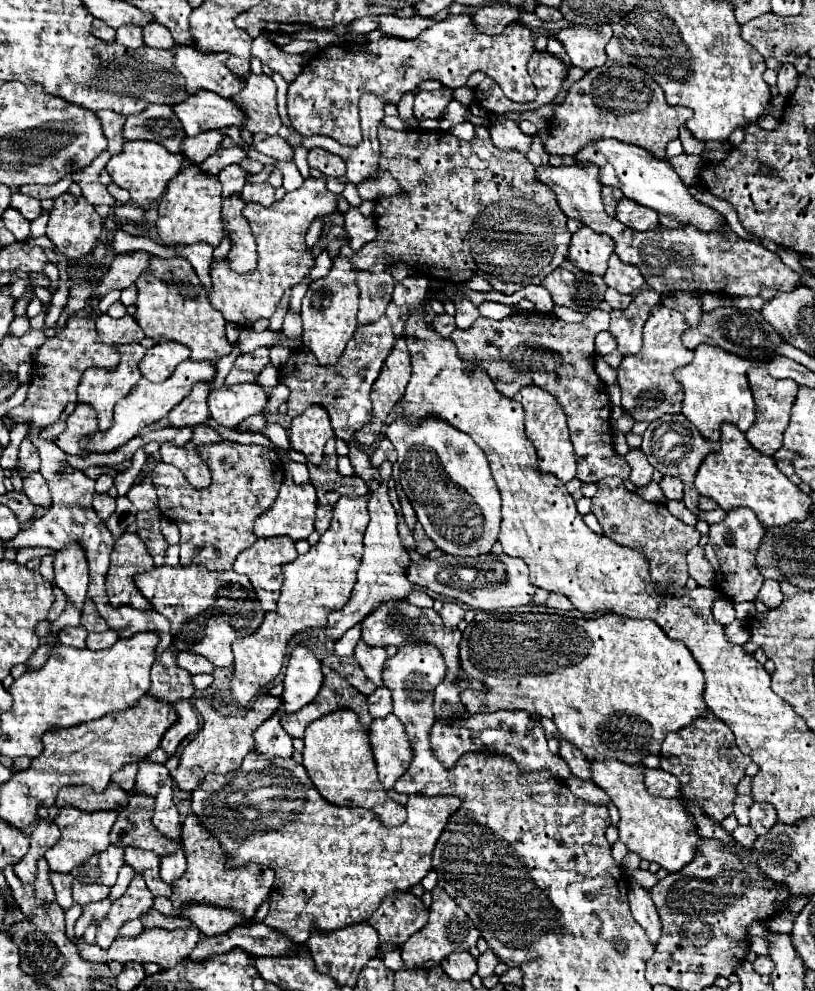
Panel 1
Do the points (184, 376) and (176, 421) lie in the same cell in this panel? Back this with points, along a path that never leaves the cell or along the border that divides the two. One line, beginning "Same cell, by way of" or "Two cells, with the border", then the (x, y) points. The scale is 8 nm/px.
Two cells, with the border (166, 419), (171, 409), (183, 401), (183, 399), (186, 399), (195, 388), (195, 385), (203, 381), (211, 382)

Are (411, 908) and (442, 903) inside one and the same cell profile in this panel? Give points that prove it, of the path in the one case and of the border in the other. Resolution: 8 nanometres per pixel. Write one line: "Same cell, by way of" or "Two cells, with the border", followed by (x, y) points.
Two cells, with the border (399, 947), (406, 943), (411, 935), (415, 935), (415, 933), (418, 933), (425, 927), (427, 921), (429, 921), (430, 909)

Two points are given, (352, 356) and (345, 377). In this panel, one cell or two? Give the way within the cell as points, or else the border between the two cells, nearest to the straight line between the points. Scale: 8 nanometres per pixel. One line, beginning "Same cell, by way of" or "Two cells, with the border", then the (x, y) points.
Same cell, by way of (351, 367)

